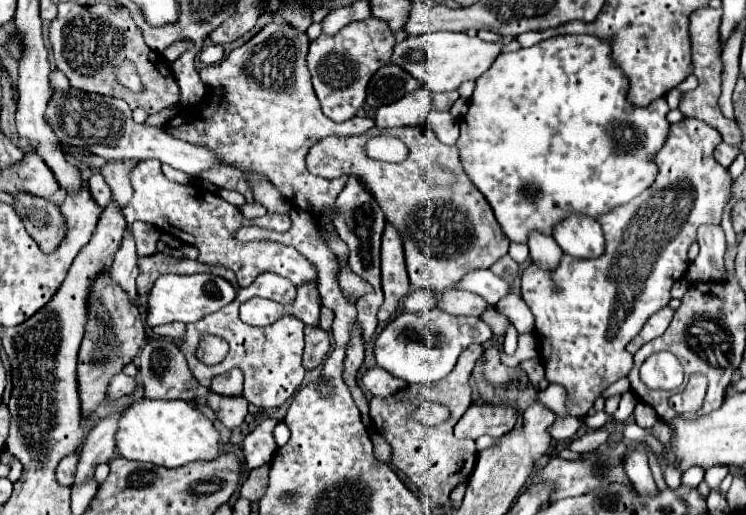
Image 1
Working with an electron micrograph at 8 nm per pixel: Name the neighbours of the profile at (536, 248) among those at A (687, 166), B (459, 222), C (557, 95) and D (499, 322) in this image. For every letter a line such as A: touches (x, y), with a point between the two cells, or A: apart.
A: touches (548, 270)
B: apart
C: touches (539, 233)
D: apart

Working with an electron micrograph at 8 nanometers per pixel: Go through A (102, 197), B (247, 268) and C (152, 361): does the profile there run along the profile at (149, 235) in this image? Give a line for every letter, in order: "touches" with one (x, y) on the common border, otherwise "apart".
A: apart
B: touches (148, 224)
C: apart

